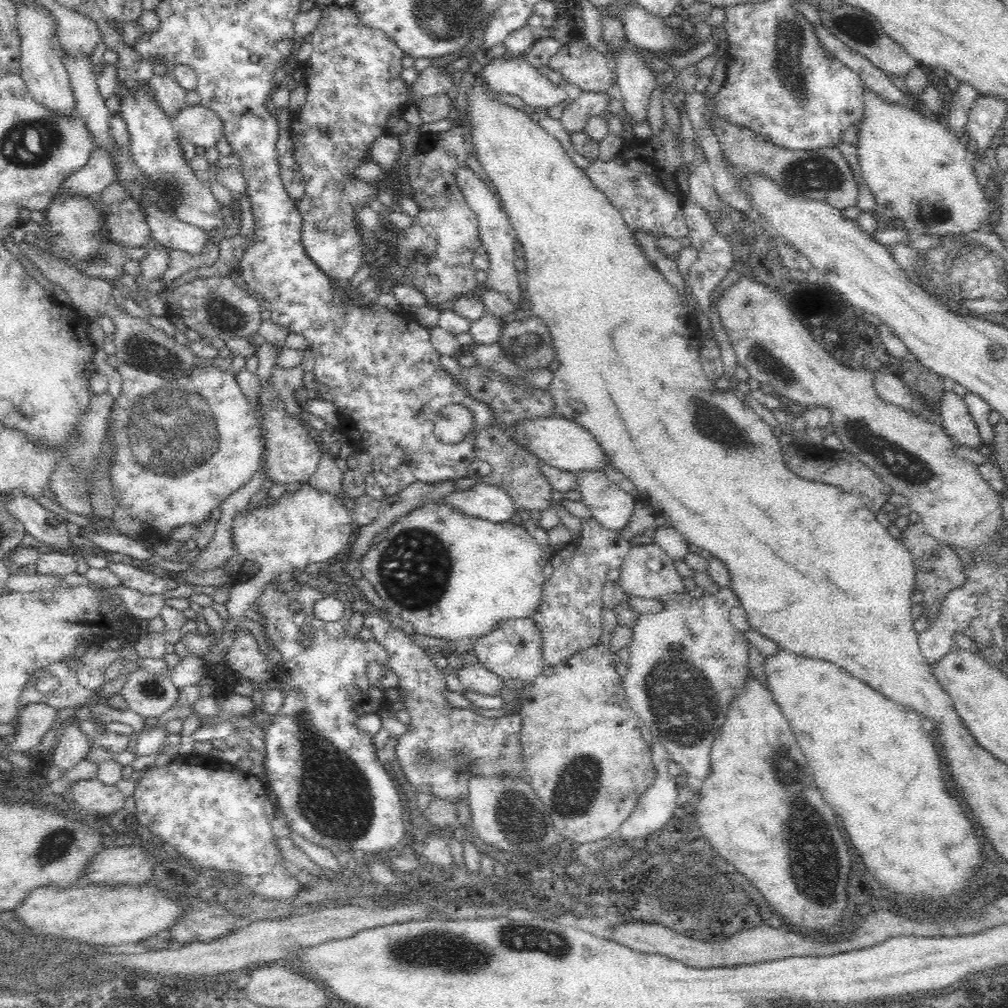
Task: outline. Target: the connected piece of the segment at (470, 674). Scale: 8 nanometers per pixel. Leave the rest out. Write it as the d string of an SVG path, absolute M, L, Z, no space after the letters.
M465 659L460 668L450 671L455 673L464 689L478 694L496 696L505 685L504 679L471 659Z

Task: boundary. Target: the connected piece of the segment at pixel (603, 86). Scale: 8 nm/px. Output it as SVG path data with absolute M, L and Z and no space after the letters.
M585 38L562 45L560 50L549 60L548 67L560 72L568 84L580 87L582 92L606 94L610 87L617 84L613 69L610 68L609 60L604 52L591 47Z

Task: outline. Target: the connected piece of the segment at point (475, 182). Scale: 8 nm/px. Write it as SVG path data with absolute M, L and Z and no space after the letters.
M461 166L453 174L457 187L466 199L466 204L474 211L478 219L478 231L480 231L481 246L489 254L489 267L485 286L488 289L502 293L510 299L512 305L520 302L520 286L518 285L518 270L515 267L515 246L517 245L517 233L509 222L506 211L501 204L501 198L494 190L490 189L474 170L468 166Z

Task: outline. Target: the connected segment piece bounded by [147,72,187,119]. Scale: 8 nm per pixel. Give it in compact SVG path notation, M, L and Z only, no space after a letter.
M170 72L164 76L154 75L147 82L157 105L166 116L172 119L180 108L186 106L186 92Z

